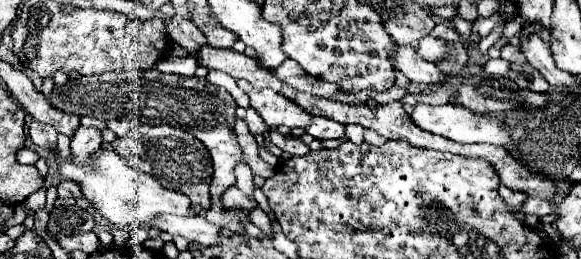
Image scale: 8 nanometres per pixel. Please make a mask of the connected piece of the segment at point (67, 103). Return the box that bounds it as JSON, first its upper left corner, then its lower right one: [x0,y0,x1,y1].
[48,70,250,234]

